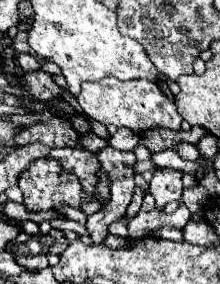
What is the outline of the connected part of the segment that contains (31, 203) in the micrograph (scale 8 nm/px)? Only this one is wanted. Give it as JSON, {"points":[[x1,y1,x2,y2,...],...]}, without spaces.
{"points":[[37,158,19,176,23,204,29,212,47,212,47,210,55,210,57,206,81,208,89,202,99,202,103,208,103,206,107,206,107,200,111,198,111,188,107,182,107,172,103,172,103,168,99,170,99,176,103,176,103,180,99,180,99,196,83,196,83,186,79,184,79,180,75,180,75,176,67,176,67,172,63,172,63,168,59,168,59,160]]}

